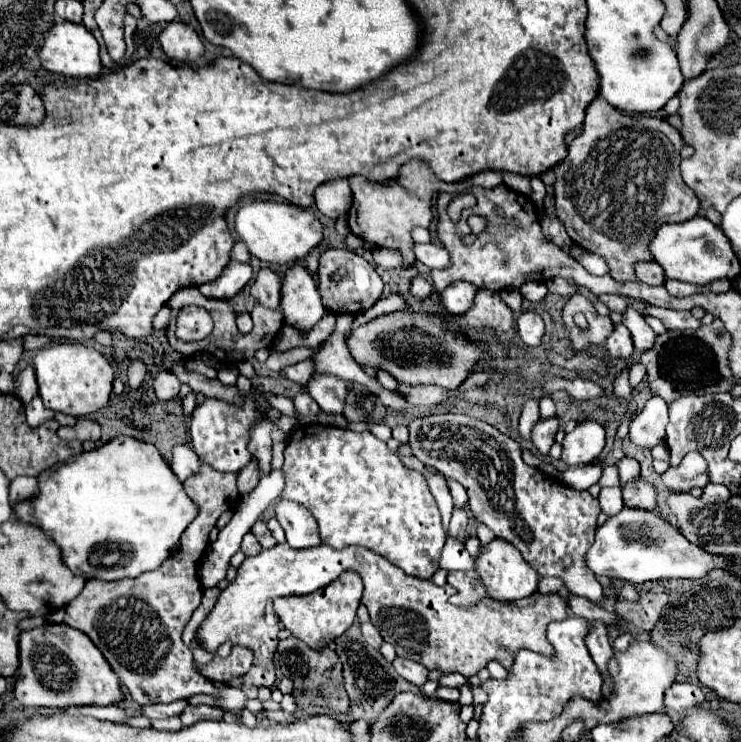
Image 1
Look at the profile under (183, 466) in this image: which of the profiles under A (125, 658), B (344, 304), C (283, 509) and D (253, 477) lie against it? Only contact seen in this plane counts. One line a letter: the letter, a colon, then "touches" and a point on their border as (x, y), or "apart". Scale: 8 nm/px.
A: touches (195, 473)
B: apart
C: apart
D: apart

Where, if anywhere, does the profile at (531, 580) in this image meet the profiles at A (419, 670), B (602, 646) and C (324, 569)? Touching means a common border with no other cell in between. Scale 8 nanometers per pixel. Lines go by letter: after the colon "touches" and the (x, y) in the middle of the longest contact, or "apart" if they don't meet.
A: apart
B: apart
C: touches (510, 600)

